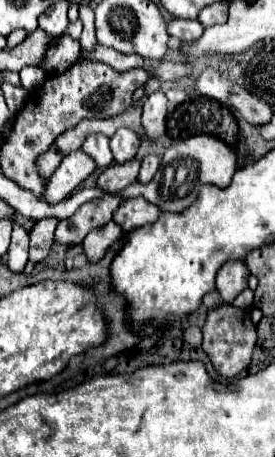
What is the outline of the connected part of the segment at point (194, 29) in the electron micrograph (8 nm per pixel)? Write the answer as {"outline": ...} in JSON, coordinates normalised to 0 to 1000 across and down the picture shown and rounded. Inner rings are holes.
{"outline":[[[622,42],[607,46],[607,72],[629,81],[651,81],[665,90],[709,90],[738,72],[738,55],[724,46],[695,42]]]}

